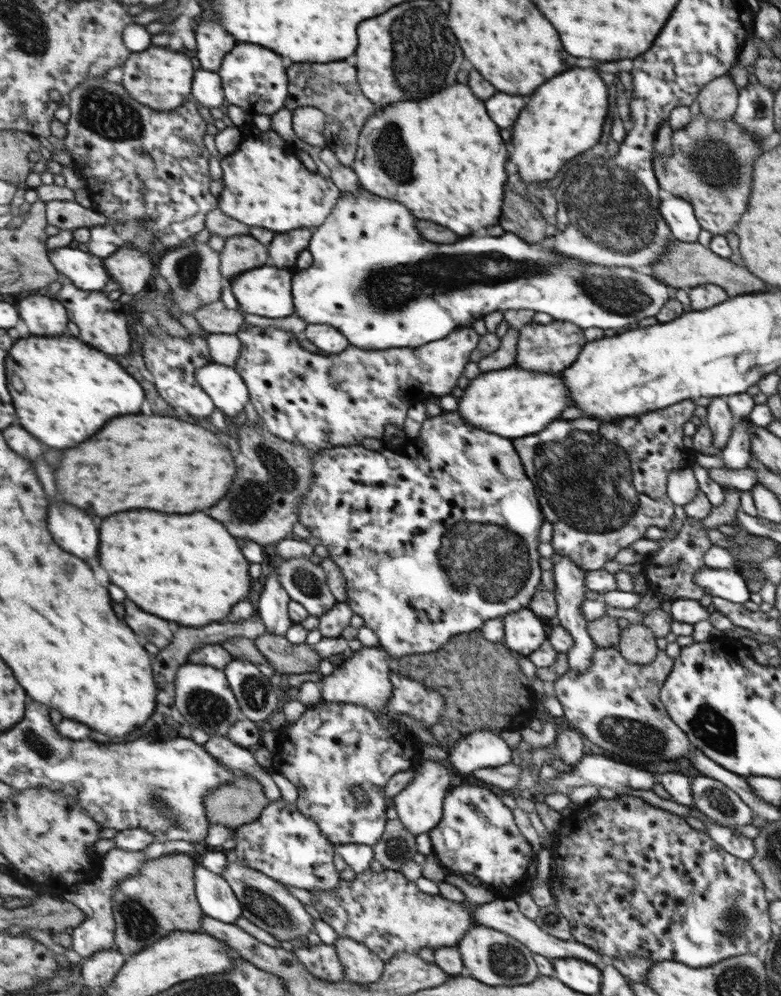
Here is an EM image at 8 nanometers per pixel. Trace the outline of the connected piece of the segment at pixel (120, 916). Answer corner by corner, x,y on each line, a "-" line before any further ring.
187,853
165,855
145,861
138,873
114,883
115,946
128,959
172,932
202,928
206,915
196,893
195,869
195,858

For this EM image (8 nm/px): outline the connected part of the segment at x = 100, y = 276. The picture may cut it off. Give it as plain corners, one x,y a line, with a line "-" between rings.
65,247
49,250
55,268
67,276
83,291
100,291
110,280
104,259
77,248

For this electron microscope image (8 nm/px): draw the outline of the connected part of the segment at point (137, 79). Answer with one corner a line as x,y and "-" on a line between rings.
151,46
145,52
133,52
131,58
123,64
121,83
141,104
158,111
178,109
185,105
192,95
191,82
194,82
195,68
191,64
191,59
184,53
163,46

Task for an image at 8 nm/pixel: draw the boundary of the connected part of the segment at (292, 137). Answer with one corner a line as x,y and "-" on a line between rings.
285,106
279,110
279,112
270,115
271,128
275,132
278,132
283,138
286,138
287,142
295,144
297,149
304,150
315,163
316,169
319,170
319,174
327,174
327,178
329,178
331,173
320,161
318,156
321,147
307,144
302,138
299,138
293,126
293,117
294,111

